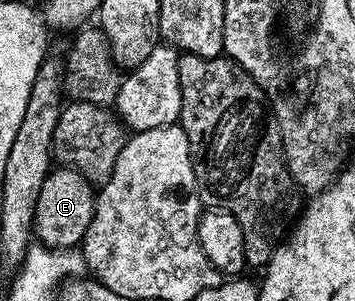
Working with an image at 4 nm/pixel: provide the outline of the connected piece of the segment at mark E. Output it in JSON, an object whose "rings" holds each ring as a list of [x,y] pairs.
{"rings":[[[63,166],[53,167],[38,193],[38,206],[34,210],[32,223],[35,239],[46,248],[75,249],[84,239],[90,226],[90,218],[94,218],[96,193],[94,185],[78,170]]]}

